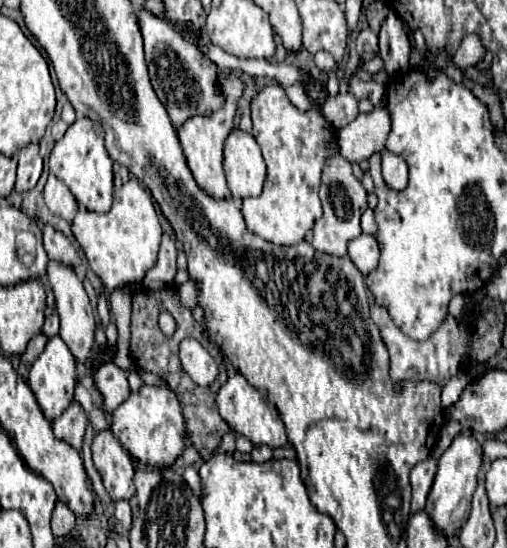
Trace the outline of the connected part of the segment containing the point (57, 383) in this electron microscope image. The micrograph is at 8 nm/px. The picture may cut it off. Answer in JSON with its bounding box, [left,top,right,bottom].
[28,335,76,419]

